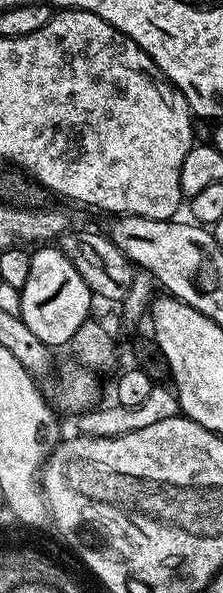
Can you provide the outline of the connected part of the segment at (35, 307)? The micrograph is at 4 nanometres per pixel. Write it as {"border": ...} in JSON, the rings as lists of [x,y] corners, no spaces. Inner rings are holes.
{"border":[[[44,244],[31,251],[30,276],[20,289],[19,317],[49,348],[67,347],[74,332],[82,323],[89,321],[88,309],[94,303],[94,295],[89,290],[86,280],[78,276],[78,268],[66,260],[66,256],[55,245]]]}

